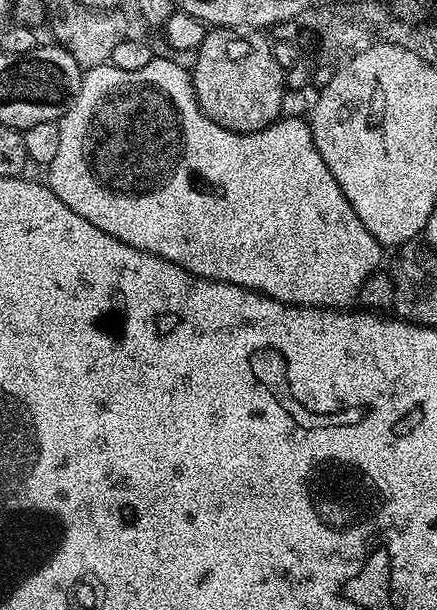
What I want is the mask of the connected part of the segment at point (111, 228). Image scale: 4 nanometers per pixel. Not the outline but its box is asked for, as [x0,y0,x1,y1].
[46,56,382,307]

